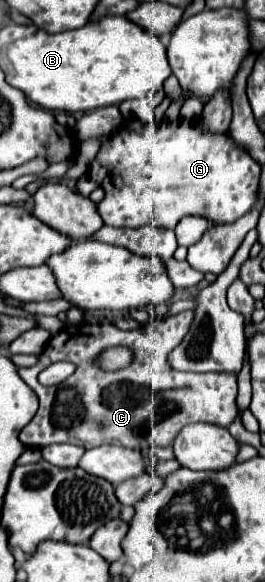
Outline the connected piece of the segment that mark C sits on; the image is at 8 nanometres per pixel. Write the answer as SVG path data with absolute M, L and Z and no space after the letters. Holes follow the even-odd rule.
M184 310L184 312L168 316L164 320L142 324L138 330L132 330L132 332L124 332L124 330L116 328L114 324L80 322L80 324L64 326L56 336L50 338L50 342L44 348L44 352L40 354L40 360L36 366L20 368L20 376L40 398L40 408L38 408L36 416L20 432L20 442L26 448L46 448L50 444L76 444L76 446L82 444L84 448L96 448L102 444L116 444L116 446L124 446L124 448L144 450L152 444L160 446L160 448L172 446L172 440L178 436L180 428L194 424L194 422L208 422L208 424L216 424L216 426L224 426L224 428L226 428L226 424L232 424L232 420L236 420L236 416L238 416L236 376L232 376L228 372L206 372L206 374L178 372L178 370L172 370L168 364L170 352L186 336L188 328L192 326L192 320L194 320L194 310ZM110 346L132 348L134 362L128 368L122 368L116 372L104 372L98 366L94 366L92 364L94 354L98 354ZM60 360L74 362L76 372L58 386L50 386L50 388L42 386L38 382L38 374L44 368L48 368L50 364L60 362Z

